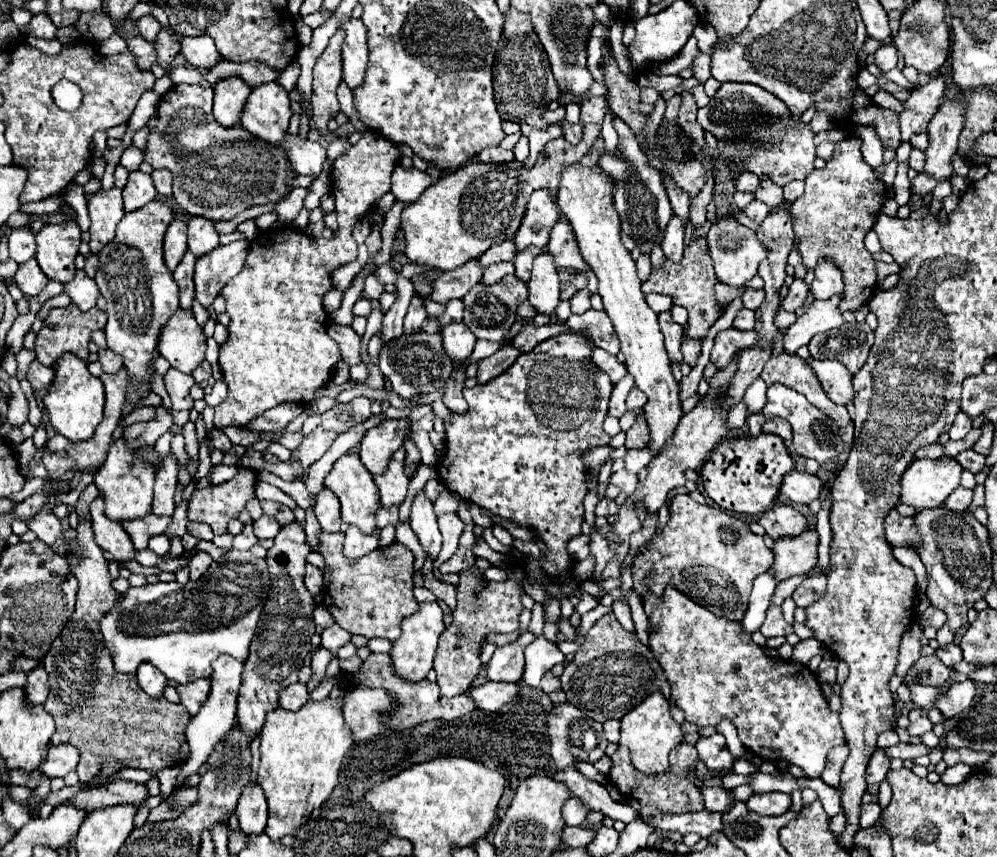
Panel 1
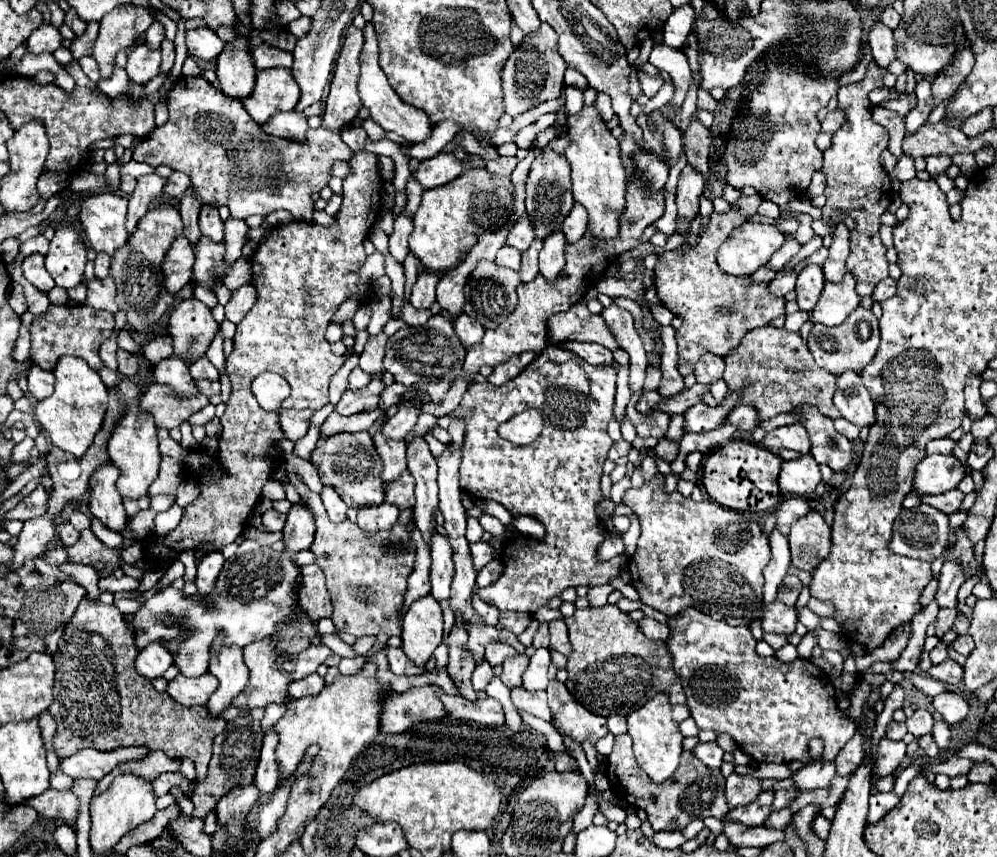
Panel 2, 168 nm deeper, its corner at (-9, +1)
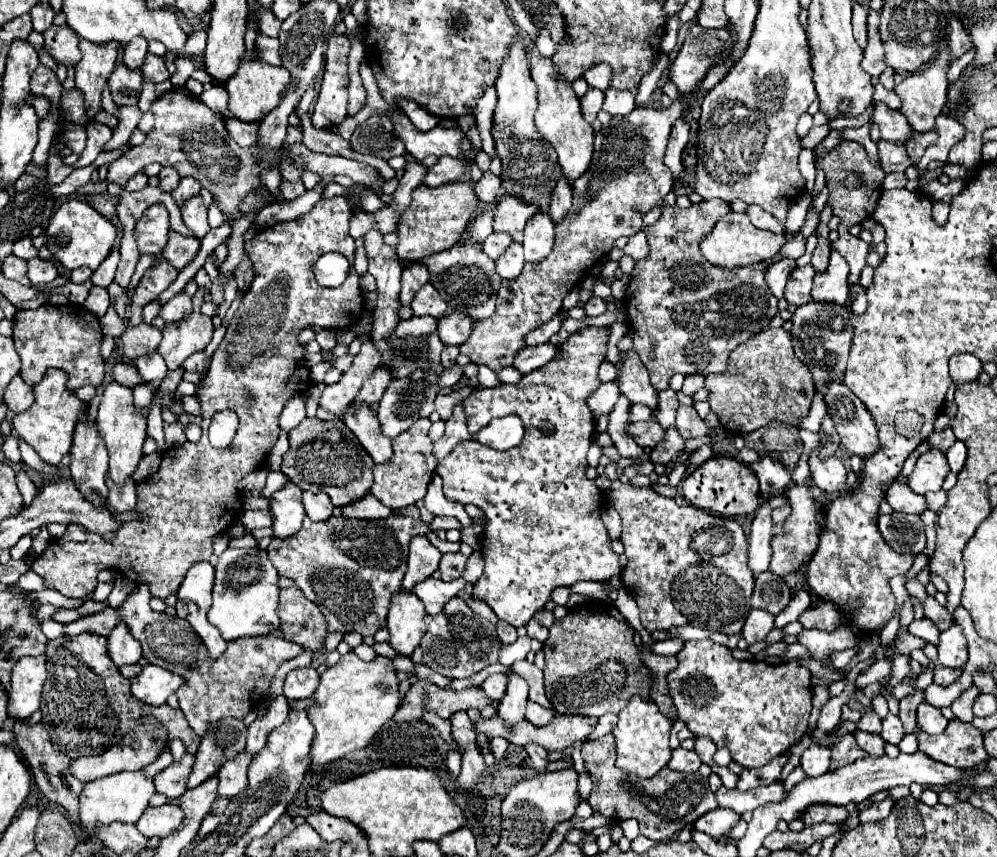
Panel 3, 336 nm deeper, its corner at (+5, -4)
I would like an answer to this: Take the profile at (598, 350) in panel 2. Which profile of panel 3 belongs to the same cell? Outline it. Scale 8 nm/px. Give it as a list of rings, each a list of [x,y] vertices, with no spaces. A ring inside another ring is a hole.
[[[540,344],[540,346],[534,346],[534,348],[522,348],[516,358],[514,358],[514,368],[520,372],[520,374],[528,374],[540,366],[544,366],[546,362],[550,362],[556,354],[560,352],[560,346],[554,346],[554,344]]]

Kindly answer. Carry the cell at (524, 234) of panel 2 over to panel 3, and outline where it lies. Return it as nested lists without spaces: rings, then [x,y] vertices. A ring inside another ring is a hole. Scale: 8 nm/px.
[[[504,194],[498,200],[496,212],[494,212],[494,230],[496,232],[508,232],[514,242],[522,240],[524,224],[540,210],[538,202],[526,202],[522,198]]]

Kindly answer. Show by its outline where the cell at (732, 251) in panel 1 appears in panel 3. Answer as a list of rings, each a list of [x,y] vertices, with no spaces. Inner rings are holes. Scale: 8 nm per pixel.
[[[730,212],[728,216],[722,216],[714,224],[714,228],[702,238],[700,250],[710,264],[720,266],[720,268],[736,268],[736,266],[764,262],[764,260],[774,258],[780,252],[780,248],[784,246],[784,242],[786,242],[784,234],[774,234],[770,230],[758,230],[752,226],[746,214]]]

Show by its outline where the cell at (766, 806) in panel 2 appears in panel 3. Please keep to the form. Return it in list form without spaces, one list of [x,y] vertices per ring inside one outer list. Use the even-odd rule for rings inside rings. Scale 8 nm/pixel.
[[[716,808],[716,810],[700,816],[694,822],[694,828],[712,838],[722,838],[738,820],[740,820],[740,816],[736,812],[726,810],[726,808]]]

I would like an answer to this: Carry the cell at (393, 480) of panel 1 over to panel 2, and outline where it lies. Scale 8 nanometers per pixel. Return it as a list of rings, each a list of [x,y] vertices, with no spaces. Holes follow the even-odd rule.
[[[378,431],[374,435],[374,445],[376,451],[384,463],[384,471],[382,471],[382,481],[384,485],[390,485],[394,479],[398,479],[404,471],[406,471],[406,443],[398,443],[398,441],[386,441],[386,437]]]

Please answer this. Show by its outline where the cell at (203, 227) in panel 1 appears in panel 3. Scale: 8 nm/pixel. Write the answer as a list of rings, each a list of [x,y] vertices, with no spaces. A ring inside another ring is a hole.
[[[200,194],[188,198],[188,200],[184,200],[184,202],[180,204],[180,212],[182,212],[184,224],[186,224],[198,238],[202,238],[202,236],[210,230],[208,220],[206,220],[206,210],[208,210],[208,208],[206,208],[206,204],[204,204],[204,200],[202,200]]]

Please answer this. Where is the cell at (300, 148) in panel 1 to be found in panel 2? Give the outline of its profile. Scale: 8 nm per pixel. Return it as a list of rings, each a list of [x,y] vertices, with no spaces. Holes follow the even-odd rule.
[[[290,111],[290,113],[278,113],[274,115],[274,119],[270,119],[270,123],[262,125],[262,129],[268,135],[276,135],[276,137],[284,137],[296,143],[304,143],[306,141],[306,131],[308,127],[308,117],[300,111]]]

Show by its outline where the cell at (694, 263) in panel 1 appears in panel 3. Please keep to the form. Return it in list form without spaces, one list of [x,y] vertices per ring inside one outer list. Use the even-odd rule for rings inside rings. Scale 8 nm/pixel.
[[[704,200],[700,204],[692,204],[690,208],[664,206],[658,222],[648,226],[648,256],[634,264],[630,274],[630,284],[626,288],[624,310],[632,330],[634,352],[640,356],[642,364],[648,368],[650,384],[662,392],[668,390],[670,378],[674,374],[722,374],[728,368],[730,352],[752,338],[754,334],[766,330],[770,320],[778,314],[778,300],[772,292],[768,292],[768,284],[764,274],[768,270],[766,262],[756,262],[750,266],[736,266],[732,270],[718,268],[704,260],[700,252],[700,240],[704,238],[716,224],[720,216],[730,210],[722,200]]]

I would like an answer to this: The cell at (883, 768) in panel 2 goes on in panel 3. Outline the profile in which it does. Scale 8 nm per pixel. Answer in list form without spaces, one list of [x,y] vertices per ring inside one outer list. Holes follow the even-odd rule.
[[[856,730],[854,738],[862,750],[866,750],[870,756],[884,756],[884,740],[878,734]]]

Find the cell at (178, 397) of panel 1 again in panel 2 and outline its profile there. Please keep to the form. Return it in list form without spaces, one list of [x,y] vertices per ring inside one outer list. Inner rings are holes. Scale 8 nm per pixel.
[[[176,355],[160,361],[154,367],[154,377],[158,383],[170,385],[174,389],[176,395],[180,397],[188,397],[188,395],[200,395],[200,389],[194,381],[194,377],[188,371],[188,365],[182,363],[182,359],[178,359]]]

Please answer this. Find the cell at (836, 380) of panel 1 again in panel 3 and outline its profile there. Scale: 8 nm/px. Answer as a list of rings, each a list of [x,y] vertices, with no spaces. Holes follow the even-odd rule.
[[[842,382],[832,384],[826,406],[840,434],[840,442],[850,454],[866,460],[880,450],[878,428],[872,414]]]

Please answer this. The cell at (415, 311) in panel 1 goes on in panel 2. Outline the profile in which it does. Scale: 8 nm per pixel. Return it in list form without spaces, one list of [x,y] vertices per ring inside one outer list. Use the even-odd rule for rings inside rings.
[[[420,273],[416,285],[412,287],[410,303],[416,309],[430,309],[430,305],[436,301],[436,285],[438,285],[436,273]]]

